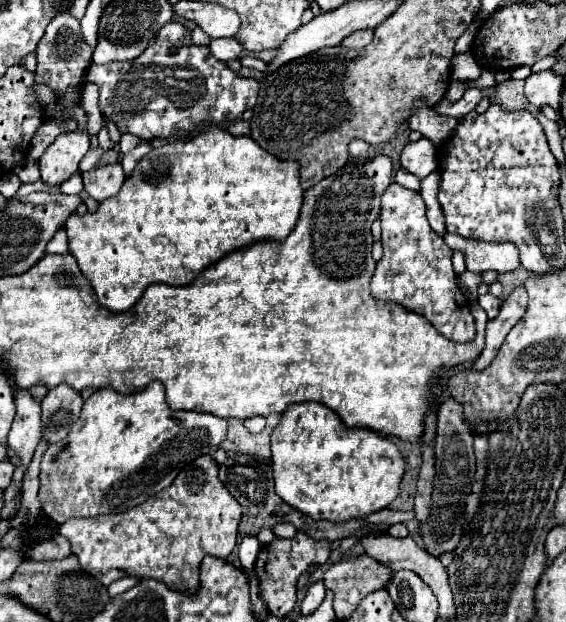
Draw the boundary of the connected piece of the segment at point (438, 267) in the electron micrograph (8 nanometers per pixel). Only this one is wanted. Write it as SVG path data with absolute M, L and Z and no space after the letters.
M398 183L382 195L382 247L384 255L376 263L376 271L370 279L370 293L380 301L394 301L408 311L424 315L438 333L456 343L470 343L476 335L476 323L468 309L468 299L462 295L452 269L452 249L444 239L432 231L426 223L426 205L418 191L406 189Z

